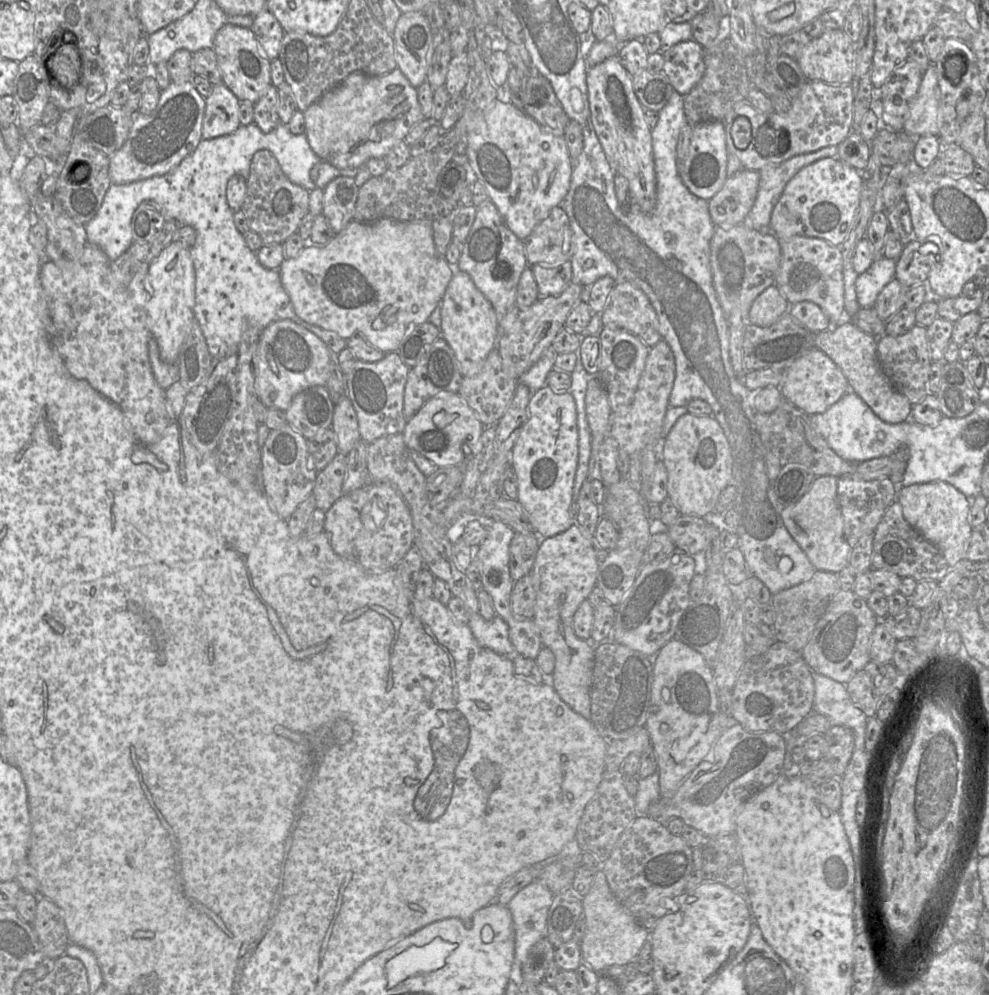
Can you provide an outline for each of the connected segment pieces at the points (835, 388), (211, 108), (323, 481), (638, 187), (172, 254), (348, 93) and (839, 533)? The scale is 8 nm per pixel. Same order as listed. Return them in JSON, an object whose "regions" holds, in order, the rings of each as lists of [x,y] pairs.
{"regions":[[[[812,348],[783,371],[780,391],[792,405],[808,415],[825,412],[848,393],[848,381],[841,369],[818,348]]],[[[223,83],[214,85],[211,95],[205,99],[202,139],[234,133],[241,126],[239,108],[240,101]]],[[[338,451],[334,459],[318,472],[312,492],[316,508],[326,512],[341,497],[346,468],[347,455]]],[[[618,55],[588,68],[587,89],[591,120],[614,175],[623,175],[629,183],[633,203],[650,212],[656,203],[656,177],[651,130],[645,120],[645,109],[636,97],[632,76]]],[[[172,241],[150,264],[147,324],[164,363],[178,363],[181,347],[194,320],[195,269],[190,248]]],[[[398,67],[381,76],[352,72],[339,85],[314,102],[304,112],[306,137],[321,161],[335,168],[360,168],[371,158],[384,158],[391,148],[403,141],[408,132],[424,115],[418,101],[417,88],[413,87]]],[[[817,476],[795,504],[781,511],[783,523],[817,571],[839,573],[849,565],[852,548],[844,536],[844,521],[838,504],[838,478]]]]}

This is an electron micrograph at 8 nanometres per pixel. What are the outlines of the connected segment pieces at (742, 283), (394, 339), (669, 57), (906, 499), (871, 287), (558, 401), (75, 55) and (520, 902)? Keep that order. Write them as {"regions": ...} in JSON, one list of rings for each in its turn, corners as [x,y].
{"regions":[[[[742,223],[730,227],[717,227],[710,240],[710,267],[717,299],[727,318],[732,309],[749,312],[754,299],[775,284],[780,265],[780,241],[773,234],[762,234]]],[[[381,218],[374,222],[358,222],[352,220],[341,232],[335,234],[327,245],[306,243],[306,246],[296,257],[285,259],[278,271],[282,285],[289,295],[294,311],[299,318],[311,325],[333,331],[345,340],[354,334],[362,334],[368,343],[386,354],[389,352],[397,352],[408,332],[413,327],[429,320],[434,309],[442,301],[446,288],[454,275],[455,268],[447,262],[445,256],[436,250],[433,227],[429,220],[399,221],[392,218]]],[[[695,40],[681,41],[662,53],[663,72],[674,90],[688,94],[702,79],[705,72],[703,47]]],[[[929,482],[902,487],[897,500],[905,520],[940,550],[950,568],[965,557],[973,530],[969,522],[971,499],[947,482]]],[[[886,257],[877,258],[868,270],[858,275],[855,287],[861,308],[874,307],[883,288],[895,278],[897,260]]],[[[548,385],[531,396],[528,419],[513,446],[511,466],[518,480],[518,501],[540,538],[550,538],[575,522],[570,514],[579,461],[577,407],[570,392],[558,393]]],[[[76,42],[62,44],[53,60],[53,72],[59,84],[67,90],[78,84],[82,62]]],[[[536,879],[520,890],[507,905],[515,931],[515,976],[526,961],[530,948],[547,937],[547,918],[554,894]]]]}

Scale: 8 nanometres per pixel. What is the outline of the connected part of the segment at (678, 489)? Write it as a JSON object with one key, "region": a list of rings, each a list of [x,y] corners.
{"region":[[[680,416],[664,440],[662,461],[668,474],[668,496],[681,515],[703,517],[714,511],[720,493],[732,478],[731,449],[714,416]]]}

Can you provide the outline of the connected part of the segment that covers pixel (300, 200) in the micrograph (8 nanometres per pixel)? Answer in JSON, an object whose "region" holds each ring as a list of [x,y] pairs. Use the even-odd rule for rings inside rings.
{"region":[[[269,150],[257,151],[251,162],[247,179],[247,193],[241,211],[245,214],[250,231],[257,233],[264,245],[283,244],[309,213],[310,191],[292,183]]]}

